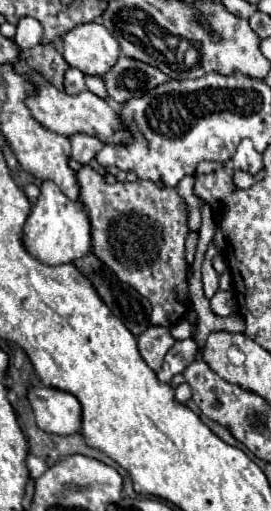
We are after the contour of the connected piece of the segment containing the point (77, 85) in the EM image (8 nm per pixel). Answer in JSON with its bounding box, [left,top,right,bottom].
[65,68,85,94]

